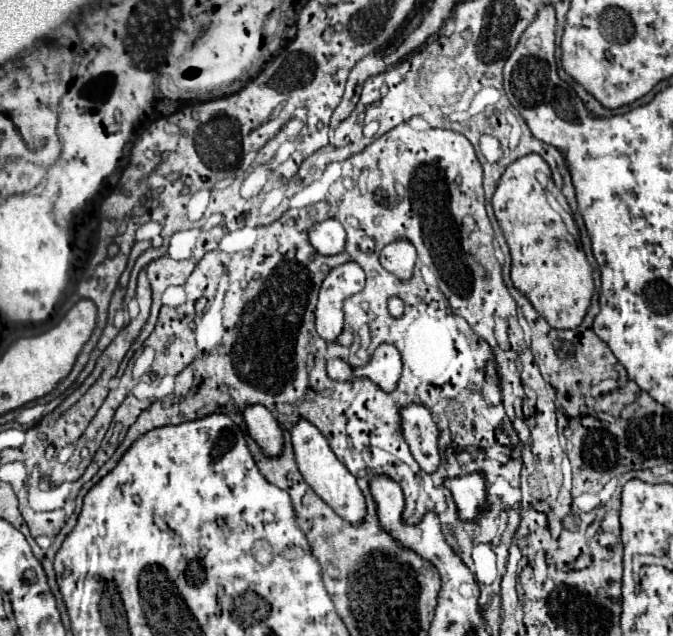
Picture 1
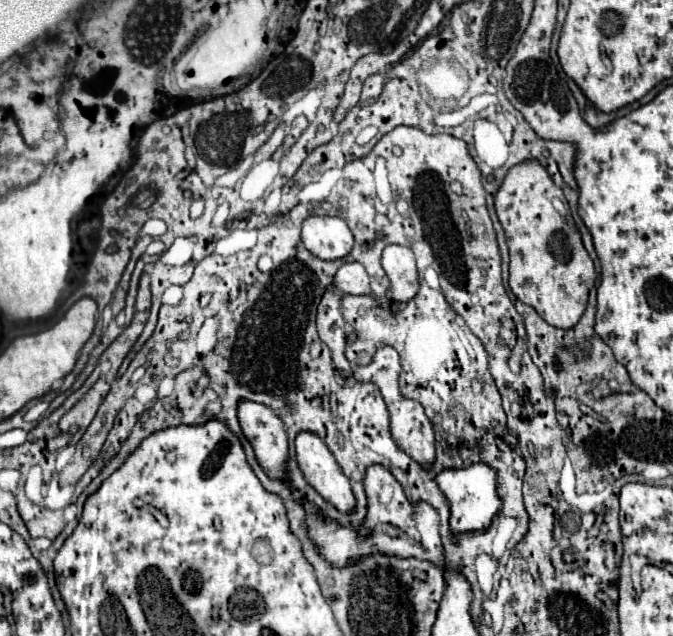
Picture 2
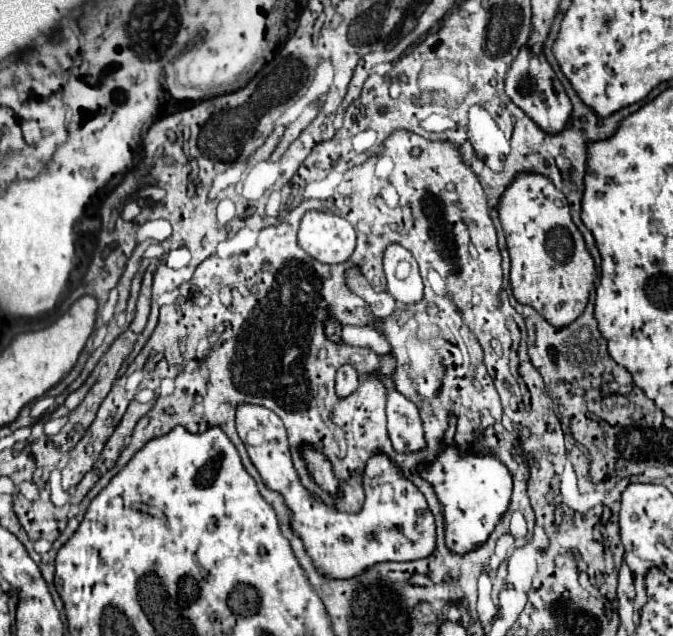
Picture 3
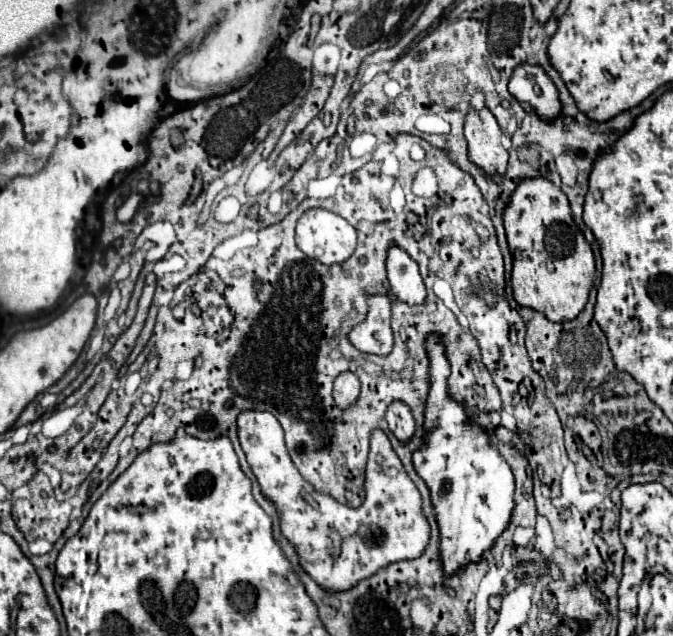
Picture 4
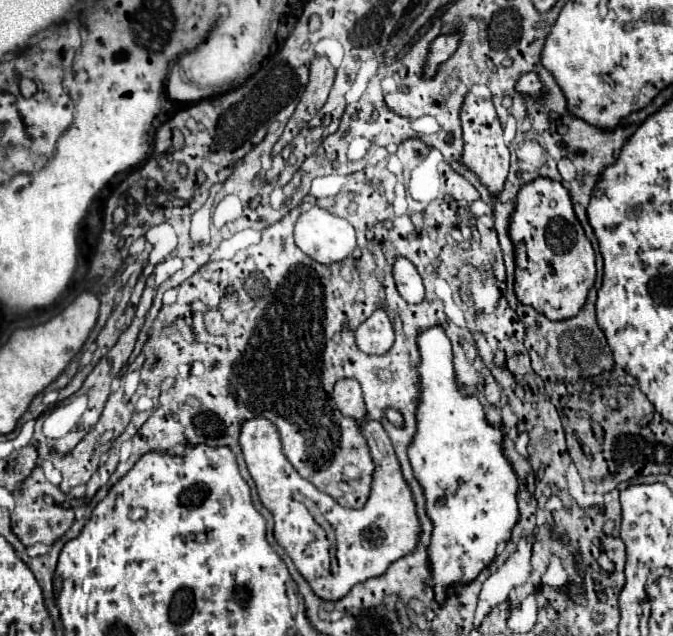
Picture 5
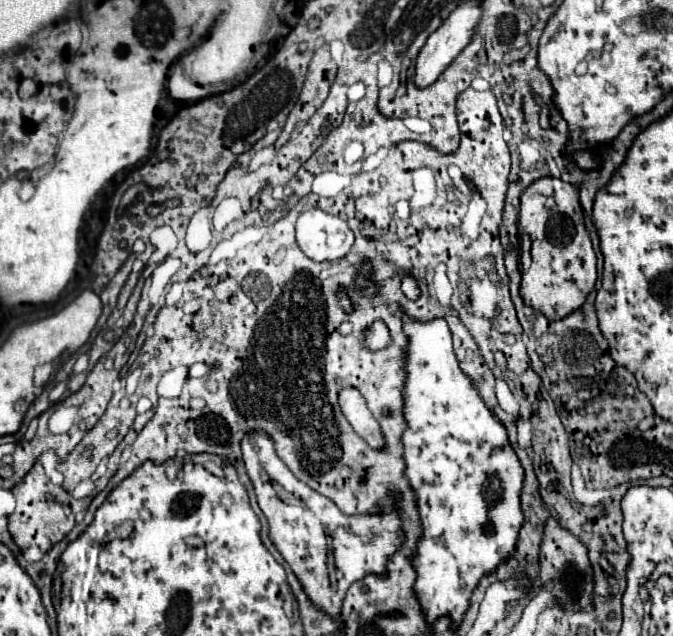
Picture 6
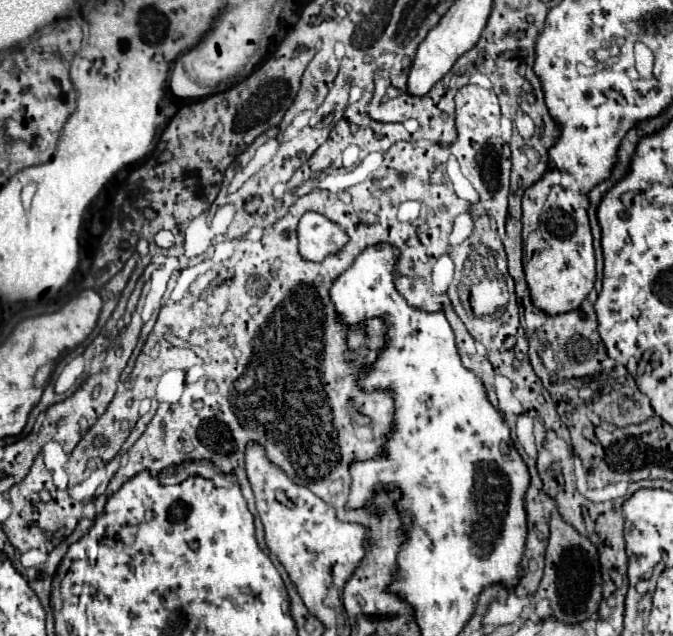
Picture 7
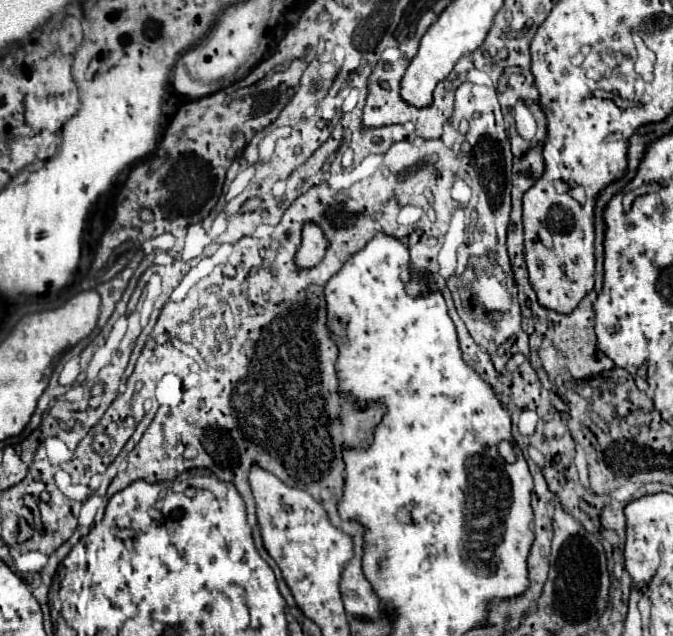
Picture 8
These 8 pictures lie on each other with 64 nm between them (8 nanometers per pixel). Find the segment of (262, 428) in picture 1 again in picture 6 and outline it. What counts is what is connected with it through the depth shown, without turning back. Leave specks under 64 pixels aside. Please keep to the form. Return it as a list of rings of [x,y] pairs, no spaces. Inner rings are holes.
[[[350,386],[350,388],[340,390],[338,404],[340,404],[342,414],[352,424],[352,428],[356,430],[358,436],[362,436],[372,448],[384,448],[386,446],[382,430],[380,430],[380,424],[370,414],[370,410],[366,408],[366,402],[364,402],[362,394],[356,388]],[[250,430],[242,438],[240,446],[242,446],[248,476],[250,476],[252,484],[254,484],[254,490],[256,490],[258,504],[260,504],[260,508],[266,514],[268,524],[270,524],[270,540],[274,542],[274,546],[280,550],[284,560],[290,564],[290,568],[294,570],[294,574],[302,582],[302,586],[304,586],[308,598],[312,600],[312,604],[316,604],[318,608],[326,610],[330,616],[336,618],[340,614],[342,600],[344,600],[348,588],[354,582],[368,576],[368,574],[384,574],[388,558],[394,552],[398,552],[400,546],[404,544],[406,534],[402,530],[402,512],[398,508],[400,494],[390,492],[388,496],[378,500],[376,506],[380,508],[380,512],[376,512],[376,514],[352,514],[352,516],[346,516],[346,514],[342,514],[338,510],[338,506],[330,498],[318,494],[316,490],[312,490],[308,484],[300,482],[288,470],[288,466],[278,458],[272,438],[268,438],[268,434],[264,430]]]

